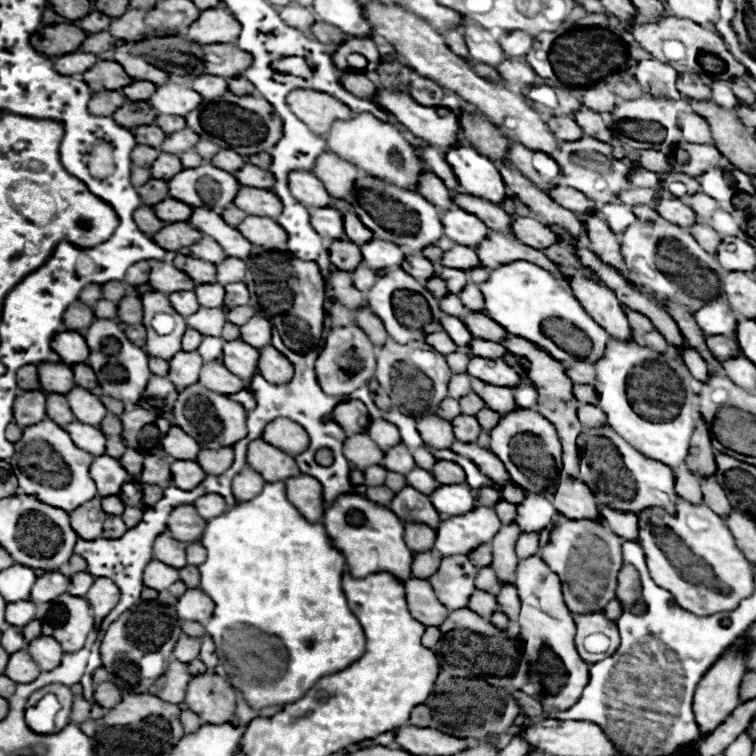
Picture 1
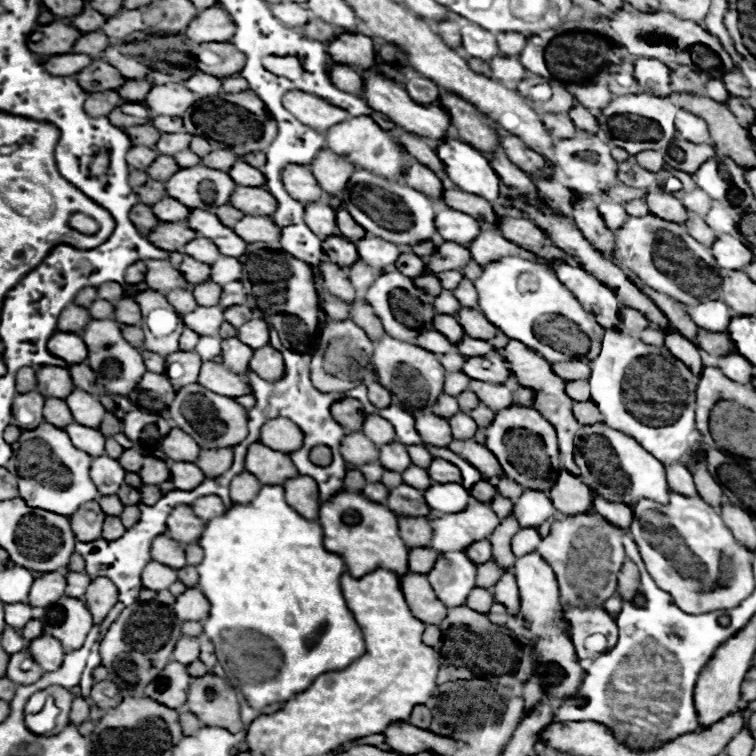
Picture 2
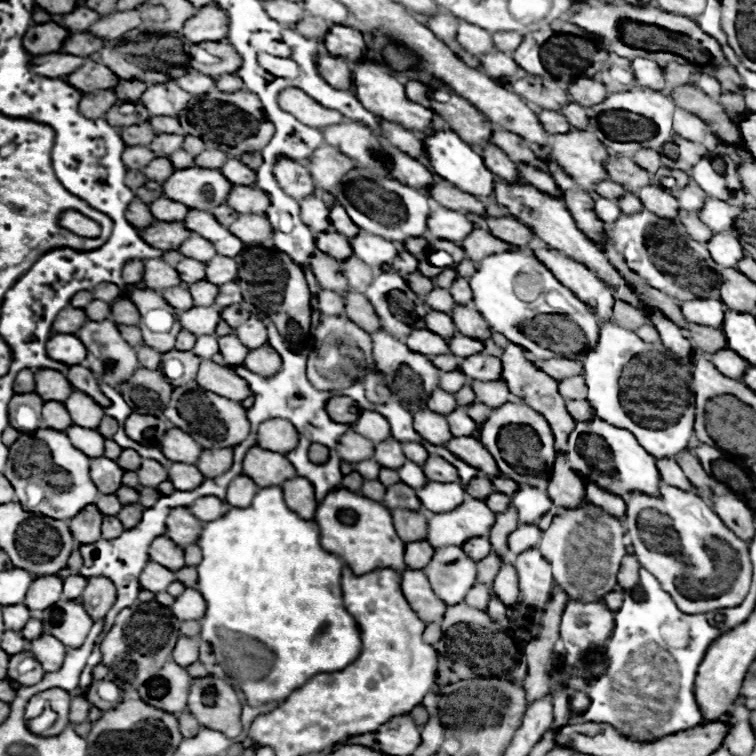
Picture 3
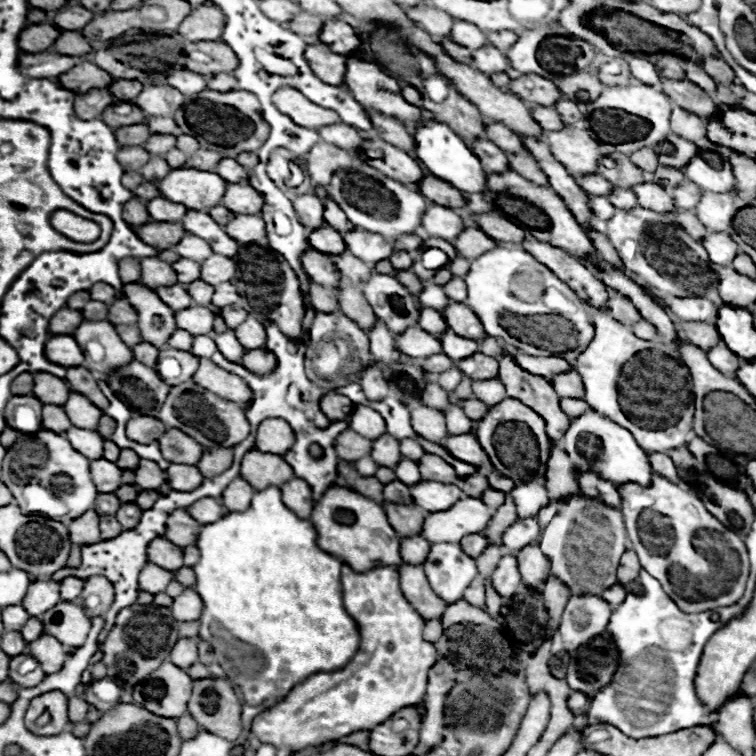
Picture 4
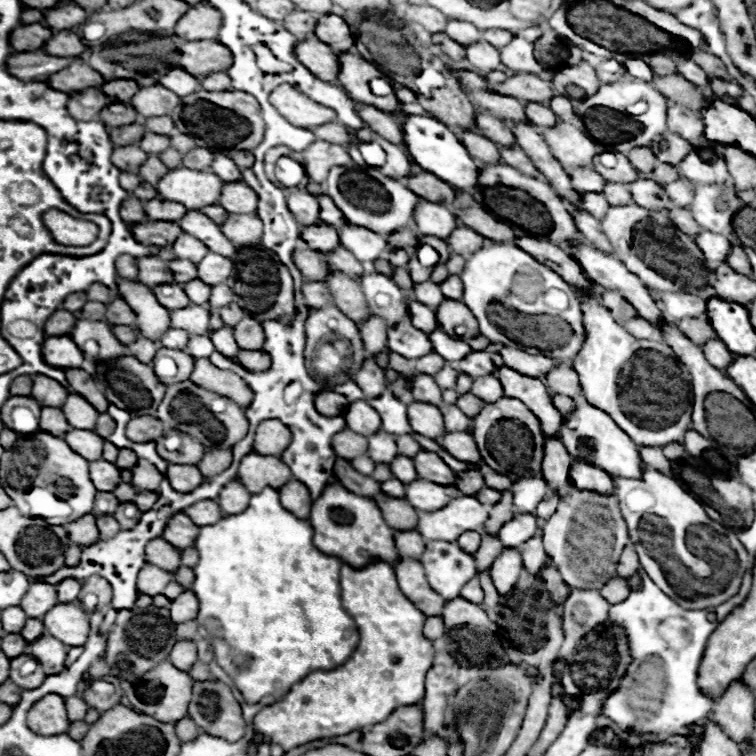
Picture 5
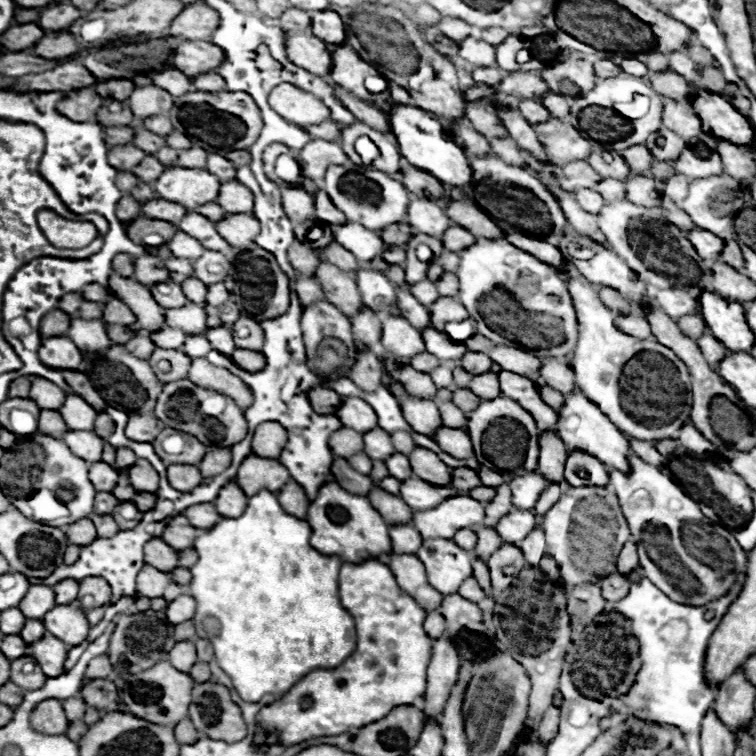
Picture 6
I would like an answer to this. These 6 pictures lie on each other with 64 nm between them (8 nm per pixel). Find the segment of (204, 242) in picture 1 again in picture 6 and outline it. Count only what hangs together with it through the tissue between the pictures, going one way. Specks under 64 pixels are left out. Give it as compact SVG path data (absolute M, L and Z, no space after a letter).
M180 230L176 232L176 236L172 240L166 242L166 246L170 248L172 256L176 256L176 258L196 260L196 258L200 258L200 254L204 254L204 246Z

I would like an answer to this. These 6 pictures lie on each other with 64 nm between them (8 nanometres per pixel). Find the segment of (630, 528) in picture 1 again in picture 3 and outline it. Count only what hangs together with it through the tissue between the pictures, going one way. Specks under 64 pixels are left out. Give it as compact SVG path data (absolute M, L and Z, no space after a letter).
M586 480L584 484L586 484L586 500L590 500L596 506L600 506L602 510L608 510L608 514L612 514L612 516L618 516L618 518L624 516L626 504L624 504L624 500L620 496L602 490L592 480Z

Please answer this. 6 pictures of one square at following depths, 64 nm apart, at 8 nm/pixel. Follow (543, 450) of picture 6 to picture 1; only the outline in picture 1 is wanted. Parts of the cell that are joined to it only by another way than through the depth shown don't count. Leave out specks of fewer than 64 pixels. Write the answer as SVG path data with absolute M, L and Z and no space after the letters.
M564 474L560 476L558 488L554 492L554 506L566 518L600 520L598 504L596 504L592 490L588 490L588 486L584 482L568 478Z

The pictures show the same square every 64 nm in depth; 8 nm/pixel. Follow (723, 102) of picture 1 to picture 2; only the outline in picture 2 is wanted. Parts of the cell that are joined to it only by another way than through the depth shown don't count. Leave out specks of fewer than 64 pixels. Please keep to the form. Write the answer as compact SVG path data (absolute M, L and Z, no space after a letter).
M708 78L704 86L706 86L706 92L710 94L710 98L714 98L716 102L724 102L724 98L728 98L728 92L726 92L726 88L724 88L724 84L720 80Z

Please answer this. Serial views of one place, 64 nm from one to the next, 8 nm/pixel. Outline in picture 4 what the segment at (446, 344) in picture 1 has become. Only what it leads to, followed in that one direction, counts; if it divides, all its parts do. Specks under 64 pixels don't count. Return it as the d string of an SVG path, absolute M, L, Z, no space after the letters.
M408 326L402 334L398 334L396 348L410 358L426 358L440 352L440 344L436 342L436 338L418 326Z

